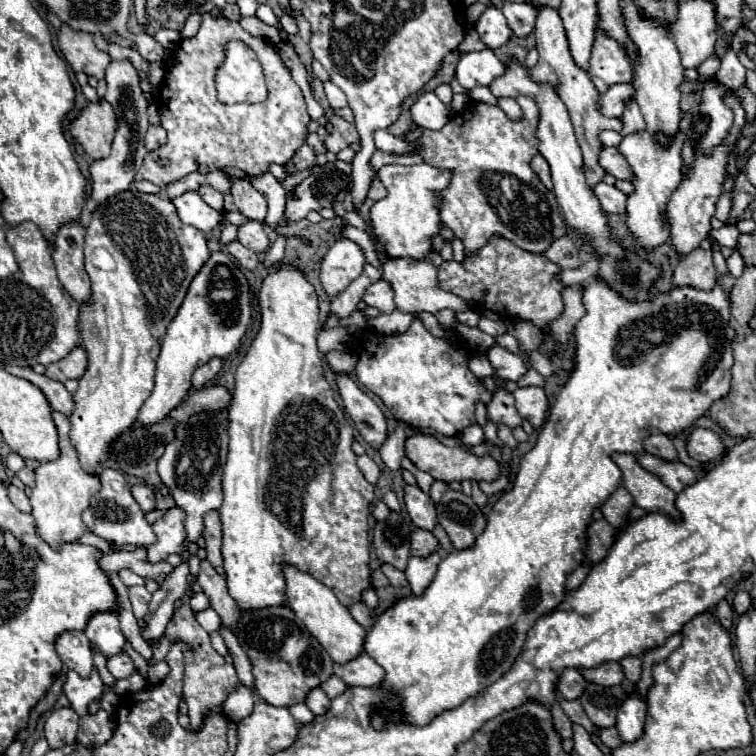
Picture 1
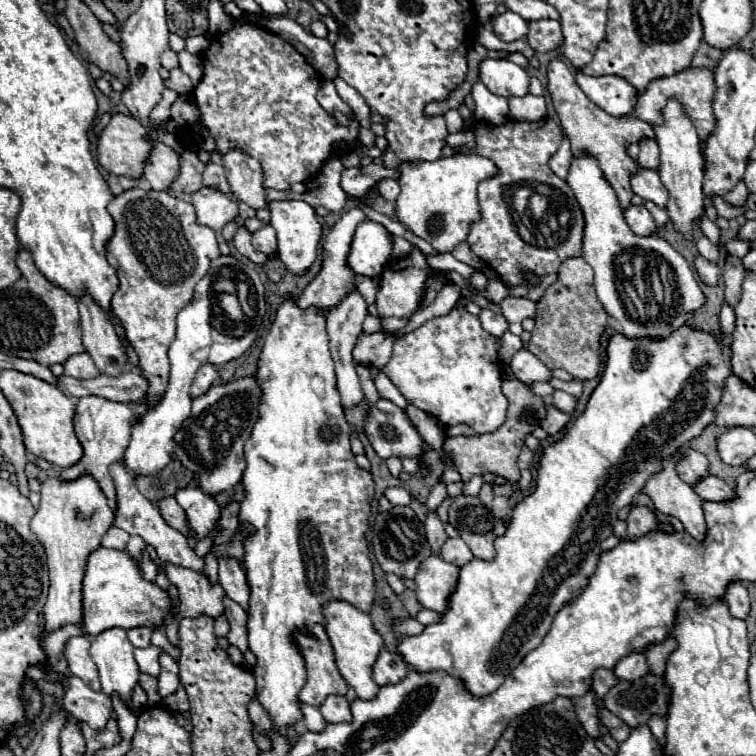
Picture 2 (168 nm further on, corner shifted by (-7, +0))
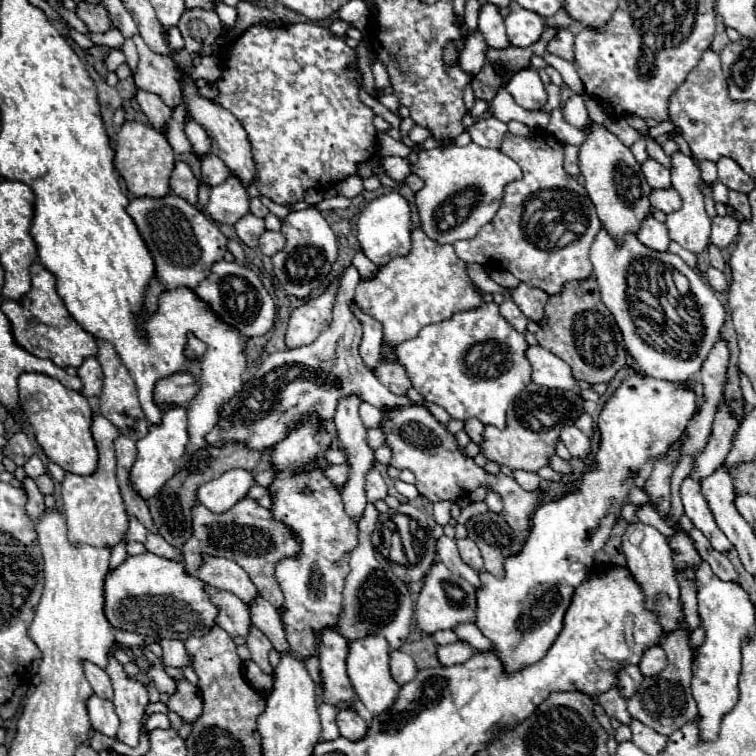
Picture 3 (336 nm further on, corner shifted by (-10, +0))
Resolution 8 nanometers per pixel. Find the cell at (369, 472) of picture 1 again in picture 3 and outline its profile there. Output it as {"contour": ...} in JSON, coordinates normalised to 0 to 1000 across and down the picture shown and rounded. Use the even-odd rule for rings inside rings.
{"contour":[[[439,615],[429,623],[429,628],[434,631],[434,636],[442,642],[442,644],[450,644],[455,642],[458,631],[460,631],[460,618],[458,615]]]}

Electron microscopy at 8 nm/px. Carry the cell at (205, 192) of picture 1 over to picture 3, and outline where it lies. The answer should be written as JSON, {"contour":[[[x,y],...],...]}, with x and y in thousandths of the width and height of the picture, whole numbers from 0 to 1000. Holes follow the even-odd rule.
{"contour":[[[275,202],[267,208],[267,239],[272,245],[278,245],[278,247],[291,245],[294,239],[299,239],[302,231],[304,231],[302,221],[283,202]]]}

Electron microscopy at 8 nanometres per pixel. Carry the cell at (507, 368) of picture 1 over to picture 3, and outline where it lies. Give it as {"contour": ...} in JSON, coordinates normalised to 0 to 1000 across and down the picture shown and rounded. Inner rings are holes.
{"contour":[[[712,459],[698,462],[698,478],[704,480],[704,504],[709,509],[720,509],[728,515],[759,515],[765,504],[757,496],[757,488],[749,478],[735,472],[733,467]]]}

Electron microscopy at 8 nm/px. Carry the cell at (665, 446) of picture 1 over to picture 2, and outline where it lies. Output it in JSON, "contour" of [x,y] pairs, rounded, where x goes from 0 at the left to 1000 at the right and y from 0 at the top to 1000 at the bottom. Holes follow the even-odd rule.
{"contour":[[[909,589],[898,594],[898,607],[896,607],[893,618],[896,618],[898,631],[911,642],[919,642],[927,631],[935,628],[935,607],[933,607],[933,602],[922,599],[919,594],[914,594]]]}

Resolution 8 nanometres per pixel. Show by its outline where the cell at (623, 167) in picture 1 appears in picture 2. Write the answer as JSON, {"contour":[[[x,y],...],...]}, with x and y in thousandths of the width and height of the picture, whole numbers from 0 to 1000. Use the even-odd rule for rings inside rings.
{"contour":[[[845,221],[840,229],[835,229],[835,247],[837,247],[837,253],[845,261],[858,263],[858,266],[864,266],[872,274],[882,271],[885,255],[877,247],[877,242],[872,237],[872,229],[866,224],[851,224],[851,221]]]}

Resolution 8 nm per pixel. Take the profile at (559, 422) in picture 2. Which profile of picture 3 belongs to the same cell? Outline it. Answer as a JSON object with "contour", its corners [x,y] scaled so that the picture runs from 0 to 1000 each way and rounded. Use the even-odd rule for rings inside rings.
{"contour":[[[759,562],[746,565],[741,583],[749,589],[749,594],[757,599],[762,607],[778,607],[780,604],[780,581]]]}

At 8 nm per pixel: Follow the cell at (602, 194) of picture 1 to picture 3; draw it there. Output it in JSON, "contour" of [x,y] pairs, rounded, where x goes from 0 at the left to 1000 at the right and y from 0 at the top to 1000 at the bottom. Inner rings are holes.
{"contour":[[[857,287],[852,295],[849,295],[849,303],[844,308],[844,319],[849,324],[854,324],[857,329],[865,329],[865,332],[884,332],[884,308],[881,308],[881,298],[868,292],[865,287]]]}

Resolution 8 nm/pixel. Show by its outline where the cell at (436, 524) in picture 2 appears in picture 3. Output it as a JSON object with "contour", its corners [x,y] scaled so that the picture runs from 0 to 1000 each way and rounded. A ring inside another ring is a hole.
{"contour":[[[585,710],[585,713],[579,716],[577,726],[579,726],[579,737],[582,737],[582,742],[585,742],[601,761],[614,763],[614,766],[616,766],[619,771],[624,771],[627,776],[638,774],[638,769],[635,769],[635,758],[611,742],[611,737],[608,737],[608,731],[606,731],[606,724],[603,724],[601,713]]]}

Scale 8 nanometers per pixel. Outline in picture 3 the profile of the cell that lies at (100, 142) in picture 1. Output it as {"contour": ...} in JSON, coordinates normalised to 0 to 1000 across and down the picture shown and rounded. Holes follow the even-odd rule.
{"contour":[[[167,160],[156,173],[153,224],[164,234],[177,261],[220,261],[225,255],[225,229],[230,224],[230,202],[222,184],[198,165]]]}

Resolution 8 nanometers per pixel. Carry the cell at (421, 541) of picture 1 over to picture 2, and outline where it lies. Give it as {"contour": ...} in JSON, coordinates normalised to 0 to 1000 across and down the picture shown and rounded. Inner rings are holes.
{"contour":[[[604,710],[604,713],[591,713],[586,718],[586,726],[581,731],[581,737],[591,745],[599,745],[604,750],[612,750],[615,745],[620,745],[626,739],[626,731],[623,726]]]}

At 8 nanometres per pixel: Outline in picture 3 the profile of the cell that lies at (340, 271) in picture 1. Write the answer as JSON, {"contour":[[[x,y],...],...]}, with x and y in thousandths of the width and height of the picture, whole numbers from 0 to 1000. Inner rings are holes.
{"contour":[[[524,253],[508,255],[489,266],[474,290],[474,319],[479,324],[479,332],[487,337],[487,343],[492,343],[492,348],[497,348],[497,353],[511,351],[516,343],[537,337],[545,329],[542,306],[545,306],[542,271]]]}

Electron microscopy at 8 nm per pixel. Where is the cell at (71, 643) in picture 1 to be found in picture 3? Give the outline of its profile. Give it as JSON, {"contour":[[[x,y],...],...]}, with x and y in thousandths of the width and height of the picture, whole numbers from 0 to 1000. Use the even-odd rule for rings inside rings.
{"contour":[[[111,877],[111,888],[114,888],[114,898],[119,901],[124,917],[135,925],[148,927],[151,914],[148,914],[148,901],[146,901],[143,890],[138,885],[132,885],[130,880],[122,880],[122,877]]]}

